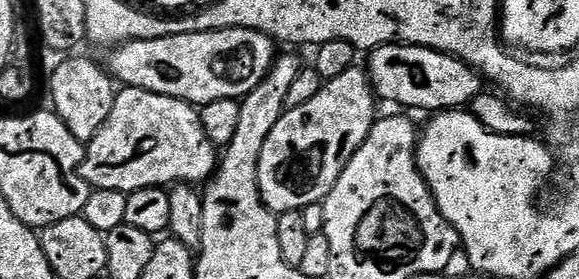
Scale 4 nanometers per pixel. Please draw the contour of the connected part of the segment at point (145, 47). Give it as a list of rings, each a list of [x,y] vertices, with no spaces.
[[[199,30],[196,34],[175,34],[165,38],[151,38],[145,42],[126,42],[111,51],[112,59],[106,62],[106,66],[111,77],[117,83],[124,82],[120,84],[125,87],[149,90],[202,108],[207,102],[214,100],[242,100],[254,88],[258,88],[277,57],[278,50],[275,48],[277,49],[273,39],[257,30]]]

